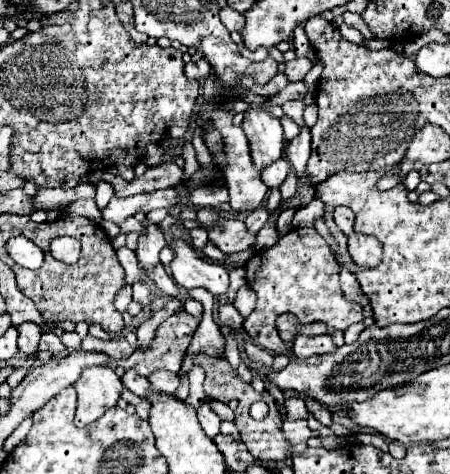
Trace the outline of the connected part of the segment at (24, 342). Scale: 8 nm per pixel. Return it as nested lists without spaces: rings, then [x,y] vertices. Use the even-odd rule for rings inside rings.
[[[21,324],[17,330],[19,330],[19,350],[27,356],[35,354],[41,338],[41,328],[37,324]]]

